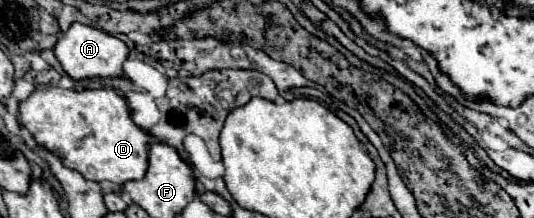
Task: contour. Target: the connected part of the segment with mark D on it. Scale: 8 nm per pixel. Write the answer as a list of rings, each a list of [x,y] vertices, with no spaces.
[[[52,86],[48,90],[34,90],[30,98],[20,102],[18,112],[34,142],[56,154],[66,168],[80,172],[86,180],[126,184],[146,174],[148,150],[154,136],[132,120],[126,98],[112,88],[78,92]]]

